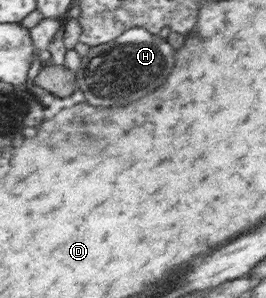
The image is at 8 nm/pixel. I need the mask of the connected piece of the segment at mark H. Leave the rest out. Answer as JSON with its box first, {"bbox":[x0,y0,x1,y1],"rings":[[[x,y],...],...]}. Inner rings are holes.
{"bbox":[77,27,175,106],"rings":[[[133,27],[113,42],[90,47],[82,59],[77,82],[85,92],[85,100],[93,106],[117,106],[139,100],[163,86],[175,68],[175,48],[167,42],[165,35]]]}

